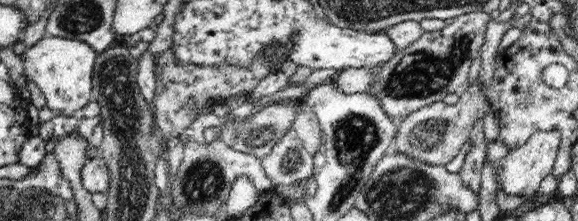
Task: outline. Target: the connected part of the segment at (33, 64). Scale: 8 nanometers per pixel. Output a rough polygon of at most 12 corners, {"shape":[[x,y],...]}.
{"shape":[[42,38],[23,53],[25,75],[55,115],[92,98],[97,52]]}

